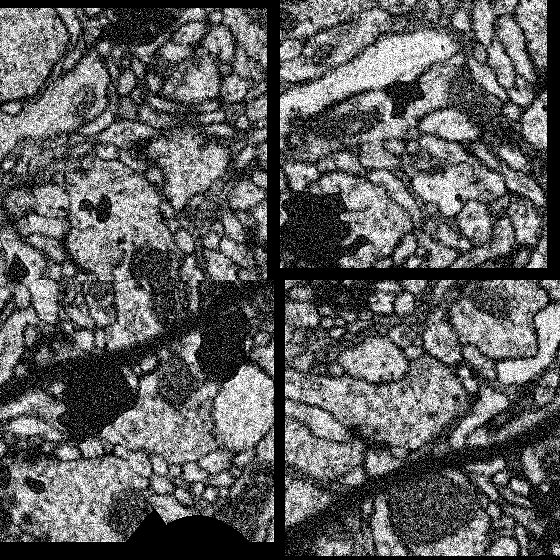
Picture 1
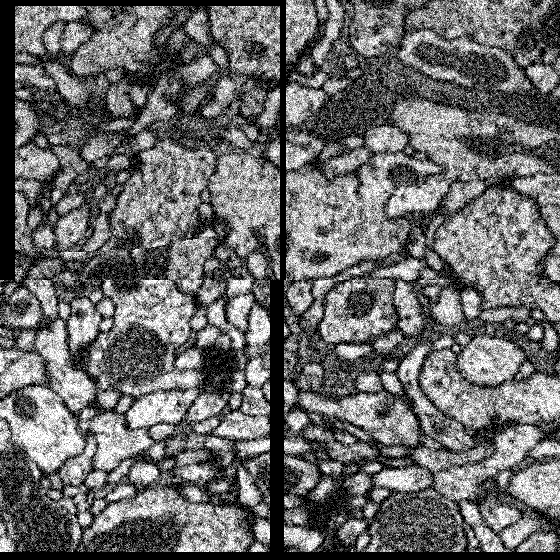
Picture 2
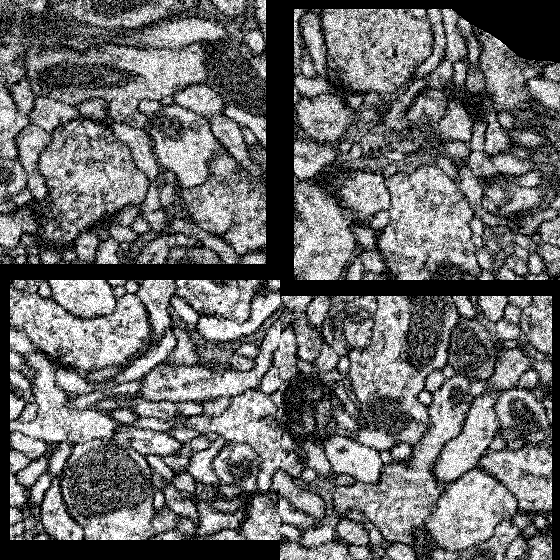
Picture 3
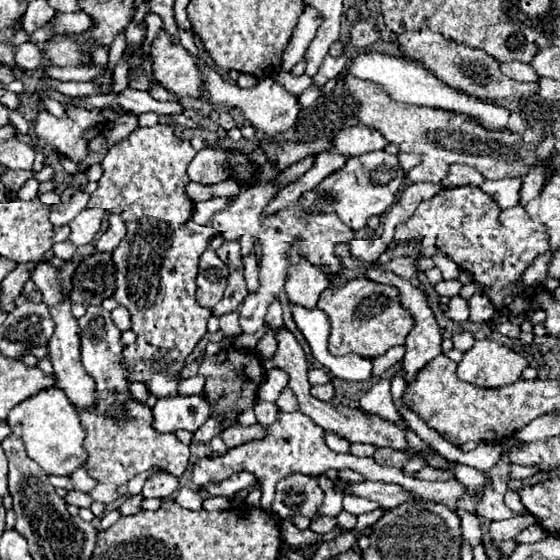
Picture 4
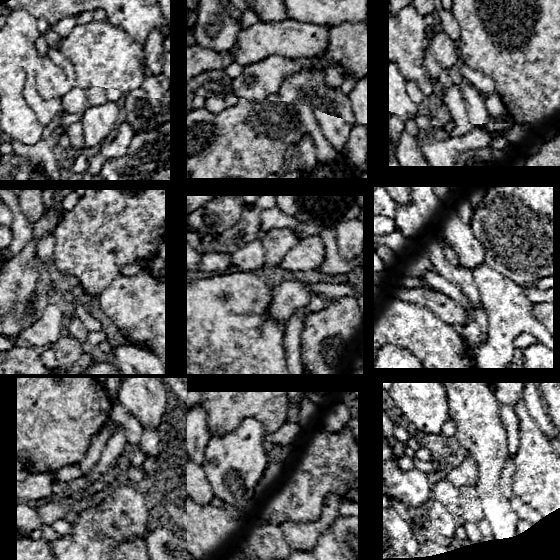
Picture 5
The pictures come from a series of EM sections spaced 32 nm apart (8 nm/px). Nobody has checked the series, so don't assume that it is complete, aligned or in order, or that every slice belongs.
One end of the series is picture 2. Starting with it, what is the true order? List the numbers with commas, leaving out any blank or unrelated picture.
2, 5, 3, 4, 1

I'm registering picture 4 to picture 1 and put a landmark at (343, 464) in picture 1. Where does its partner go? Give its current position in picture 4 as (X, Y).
(525, 460)

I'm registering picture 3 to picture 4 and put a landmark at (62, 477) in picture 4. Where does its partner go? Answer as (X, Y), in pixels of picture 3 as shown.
(449, 550)

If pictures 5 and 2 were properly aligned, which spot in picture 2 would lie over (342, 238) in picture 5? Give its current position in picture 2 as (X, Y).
(257, 362)

